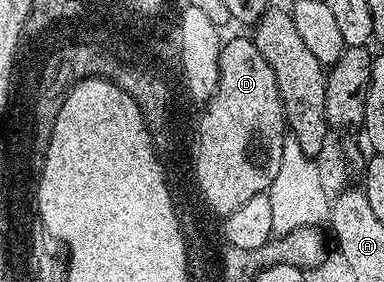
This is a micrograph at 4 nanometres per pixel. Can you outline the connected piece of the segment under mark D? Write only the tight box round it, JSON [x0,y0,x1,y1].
[196,37,286,210]

